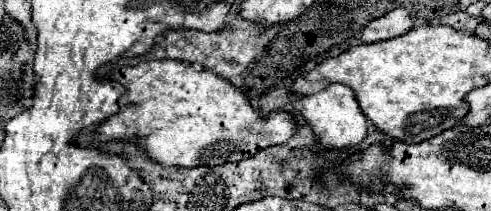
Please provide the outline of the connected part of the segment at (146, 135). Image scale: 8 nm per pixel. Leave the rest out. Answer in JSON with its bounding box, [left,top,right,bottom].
[95,60,297,168]

